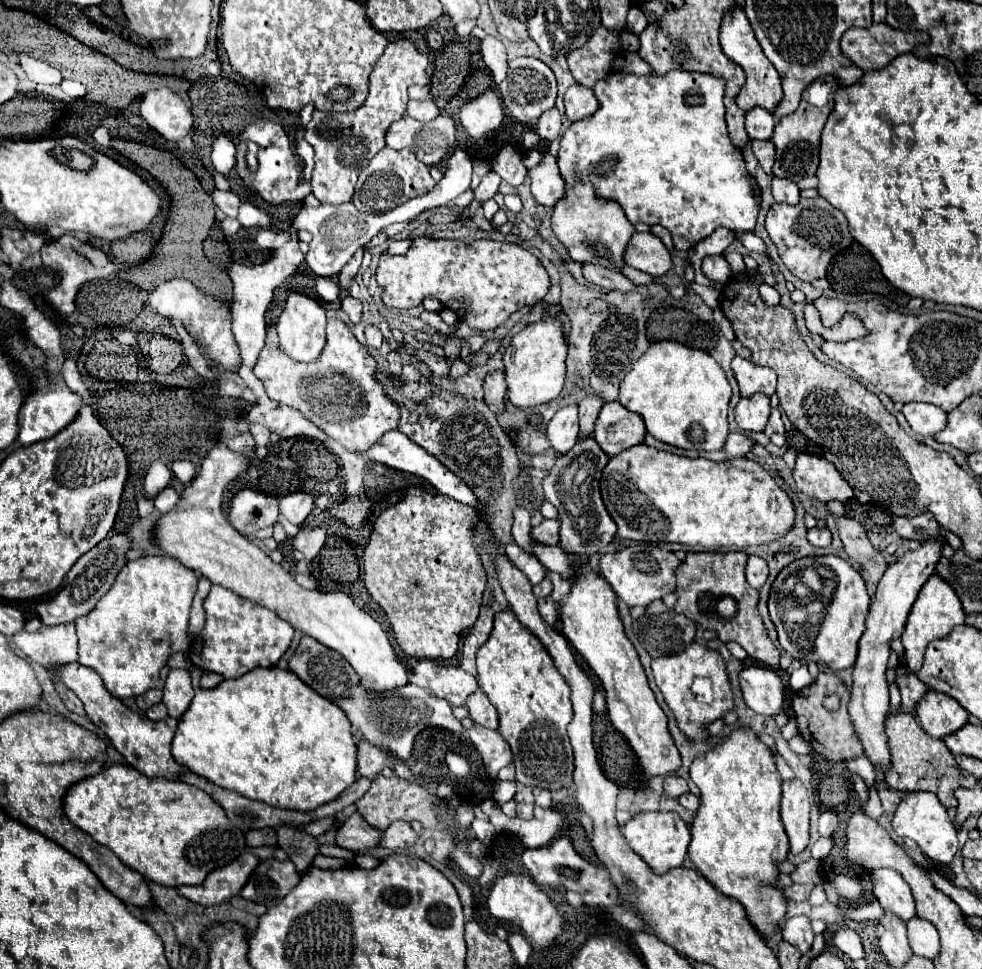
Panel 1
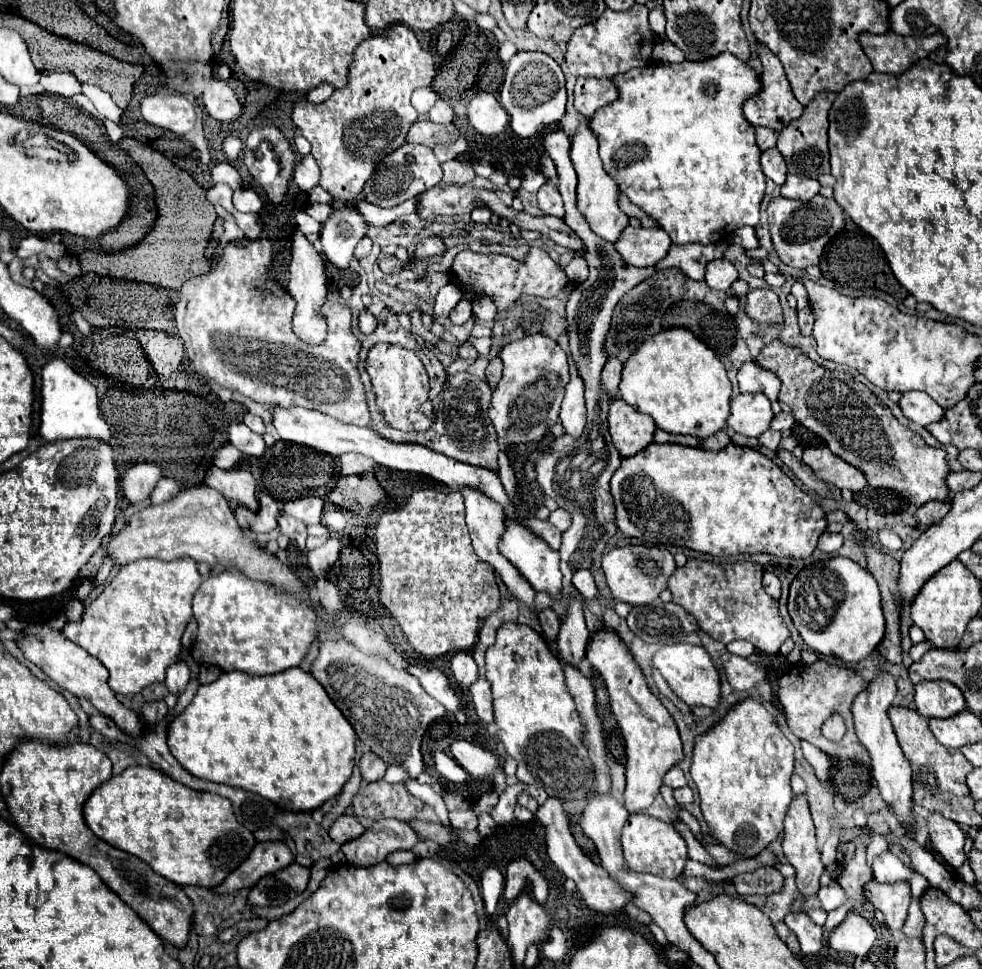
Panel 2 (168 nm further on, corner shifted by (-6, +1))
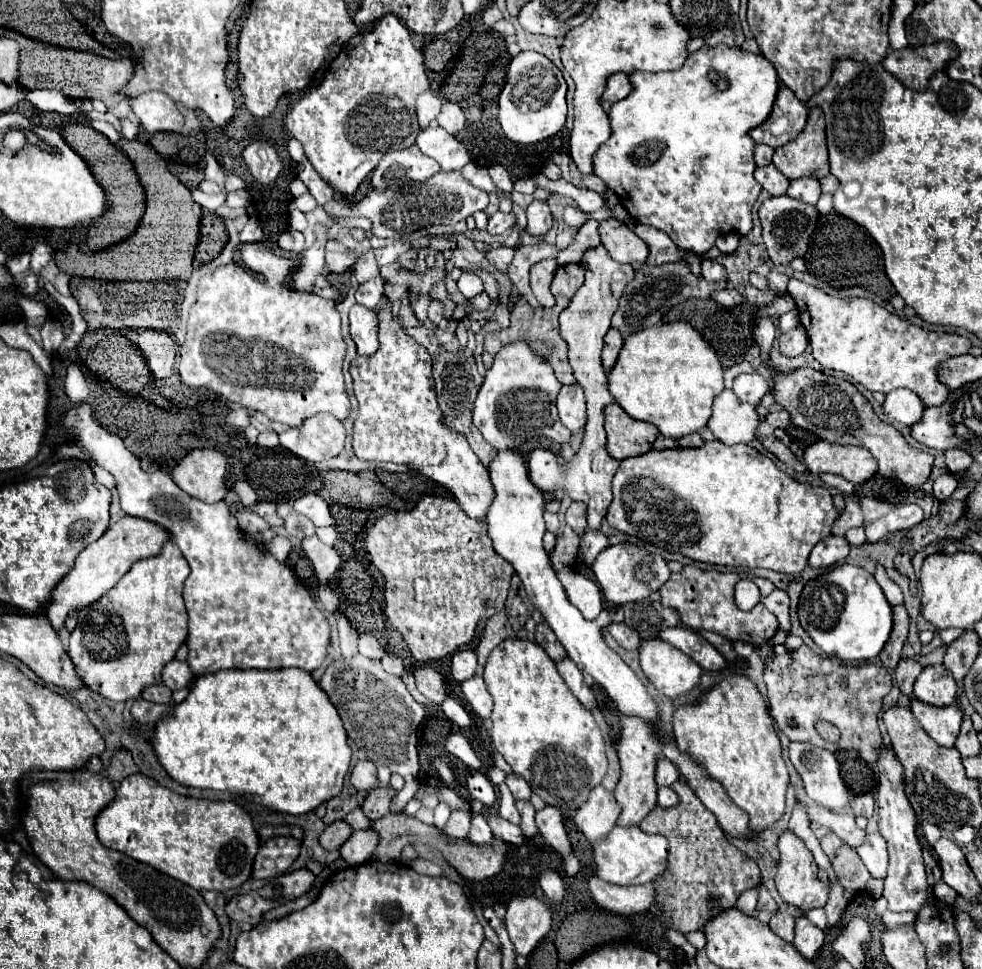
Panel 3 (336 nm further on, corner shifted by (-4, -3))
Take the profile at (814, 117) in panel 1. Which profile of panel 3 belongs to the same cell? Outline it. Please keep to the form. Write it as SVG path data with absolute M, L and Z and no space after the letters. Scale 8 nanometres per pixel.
M811 109L805 129L795 141L775 149L773 165L789 179L829 175L825 119L821 109Z

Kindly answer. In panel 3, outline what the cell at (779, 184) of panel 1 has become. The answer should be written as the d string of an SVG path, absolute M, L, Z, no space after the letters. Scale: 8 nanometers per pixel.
M793 179L787 189L787 195L793 199L799 199L803 203L815 205L819 201L821 187L819 187L817 179Z

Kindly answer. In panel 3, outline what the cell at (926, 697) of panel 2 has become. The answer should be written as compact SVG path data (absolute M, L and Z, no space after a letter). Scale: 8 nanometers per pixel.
M945 665L923 667L919 677L915 679L913 697L923 703L935 707L947 707L955 703L955 695L957 695L957 685Z

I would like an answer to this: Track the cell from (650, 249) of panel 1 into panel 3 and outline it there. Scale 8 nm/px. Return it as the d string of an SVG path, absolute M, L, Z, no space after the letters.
M601 221L599 237L609 257L619 263L645 263L649 247L621 221Z

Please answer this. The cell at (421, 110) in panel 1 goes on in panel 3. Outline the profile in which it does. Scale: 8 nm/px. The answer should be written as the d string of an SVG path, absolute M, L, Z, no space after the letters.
M443 103L443 109L437 117L437 123L447 131L447 133L459 133L461 129L465 129L467 119L463 109L457 103Z

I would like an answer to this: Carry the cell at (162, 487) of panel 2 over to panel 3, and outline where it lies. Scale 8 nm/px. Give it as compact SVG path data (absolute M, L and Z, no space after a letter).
M87 403L67 411L61 423L71 433L73 443L89 451L95 457L95 461L113 475L117 483L121 509L131 517L139 517L161 525L171 535L171 541L179 545L183 557L187 559L191 575L187 577L183 589L183 599L189 615L189 633L185 643L189 647L187 663L191 667L193 677L217 673L221 669L301 667L311 673L323 663L323 659L327 657L331 635L325 615L317 609L309 590L295 577L290 567L277 561L263 545L247 543L247 537L239 529L237 519L231 515L229 507L223 501L211 505L187 495L173 483L171 475L163 469L143 473L139 469L139 459L123 445L123 441L117 435L107 433L97 421L93 421L91 407Z

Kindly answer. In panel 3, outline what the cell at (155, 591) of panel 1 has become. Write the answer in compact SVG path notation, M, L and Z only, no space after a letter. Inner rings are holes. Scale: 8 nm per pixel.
M165 541L165 545L157 555L137 561L105 597L101 597L87 609L79 611L77 627L69 637L69 657L75 665L77 677L83 681L85 687L111 701L127 701L127 699L137 699L145 687L161 683L163 667L171 659L175 659L175 651L185 641L187 613L181 593L183 593L183 583L189 577L189 571L191 569L185 557L181 555L181 551L177 549L177 545L173 541ZM117 617L121 619L125 629L117 629Z

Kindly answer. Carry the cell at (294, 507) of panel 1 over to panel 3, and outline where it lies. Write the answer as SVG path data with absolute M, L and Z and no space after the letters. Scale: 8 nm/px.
M307 493L303 497L299 497L295 503L293 503L295 511L301 513L301 515L307 515L315 527L327 527L327 525L335 525L335 519L331 517L331 511L329 511L329 505L315 493Z

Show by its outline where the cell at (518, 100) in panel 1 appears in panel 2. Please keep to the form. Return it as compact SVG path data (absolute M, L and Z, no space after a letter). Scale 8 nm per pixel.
M517 53L511 57L511 63L501 85L499 101L511 117L511 129L519 137L531 137L547 125L561 121L565 115L565 77L561 67L545 53Z

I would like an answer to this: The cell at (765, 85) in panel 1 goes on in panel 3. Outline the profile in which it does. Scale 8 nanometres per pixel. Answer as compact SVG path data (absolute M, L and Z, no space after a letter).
M781 87L777 101L773 105L773 111L769 119L751 131L751 139L755 143L769 145L771 149L777 149L789 141L793 141L807 123L807 109L791 89Z

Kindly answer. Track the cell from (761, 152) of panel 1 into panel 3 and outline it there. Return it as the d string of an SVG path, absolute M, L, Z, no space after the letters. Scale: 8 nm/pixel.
M775 165L755 169L755 179L771 195L785 195L785 191L789 187L789 179L781 171L777 171Z

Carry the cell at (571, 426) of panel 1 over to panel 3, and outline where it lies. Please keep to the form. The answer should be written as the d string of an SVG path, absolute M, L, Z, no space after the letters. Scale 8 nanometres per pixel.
M579 383L561 387L557 395L557 409L563 425L573 433L585 425L585 395Z

